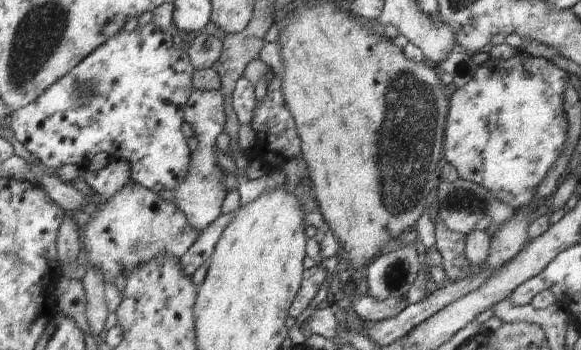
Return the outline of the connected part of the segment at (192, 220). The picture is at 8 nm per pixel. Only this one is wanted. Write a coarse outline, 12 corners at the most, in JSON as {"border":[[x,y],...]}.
{"border":[[193,90],[185,179],[173,191],[191,229],[203,233],[228,193],[215,157],[227,119],[221,90]]}

